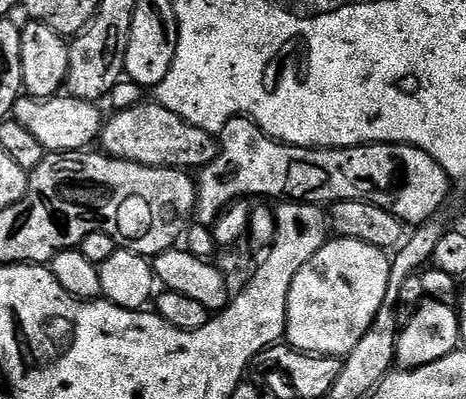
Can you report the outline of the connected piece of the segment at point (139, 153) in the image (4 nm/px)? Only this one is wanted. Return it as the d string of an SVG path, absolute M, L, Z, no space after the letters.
M137 102L130 108L121 108L113 111L111 113L113 116L109 120L107 117L103 121L98 144L107 155L126 162L150 166L151 168L183 168L185 170L196 168L195 170L203 170L207 164L214 162L214 158L220 152L220 145L213 133L206 130L198 130L198 126L190 126L190 122L178 118L178 114L166 110L166 106L155 102L144 103Z

